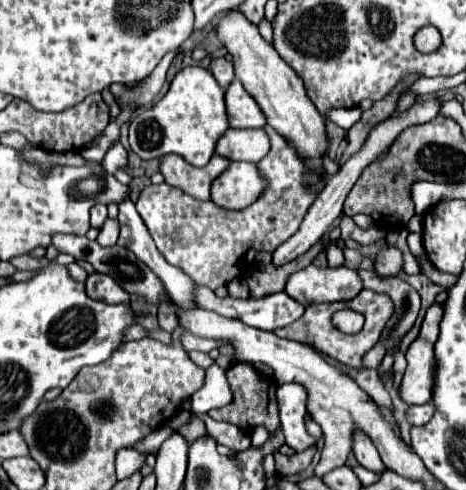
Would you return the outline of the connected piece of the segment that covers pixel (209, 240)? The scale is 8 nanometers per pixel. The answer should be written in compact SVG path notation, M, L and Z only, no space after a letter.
M266 125L264 131L270 135L272 149L258 163L258 169L270 181L270 185L250 207L224 209L211 199L192 199L190 195L166 183L148 185L138 195L136 209L164 259L170 265L180 267L196 283L210 289L226 285L234 277L242 277L242 271L254 263L256 251L272 253L280 243L292 237L298 231L306 211L310 209L310 203L314 203L314 195L318 195L318 191L328 183L330 175L322 167L316 181L304 183L304 175L310 171L302 157L296 155L294 147L290 147L290 143L270 125Z

